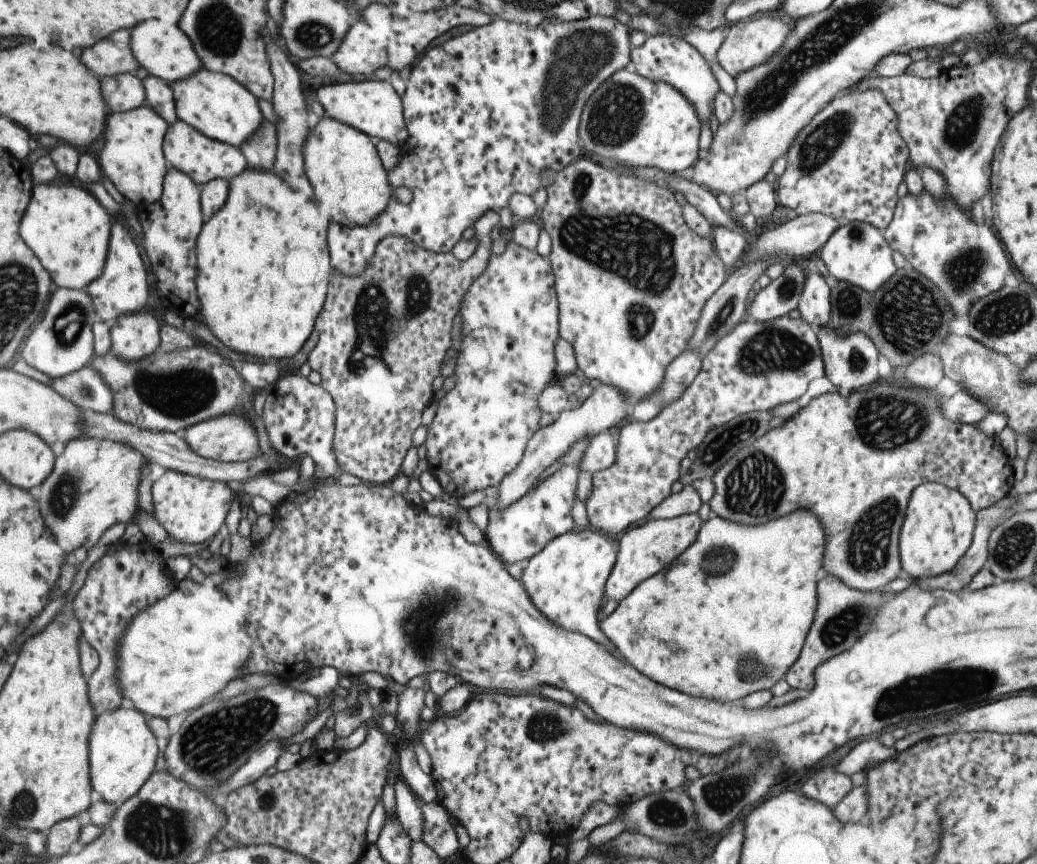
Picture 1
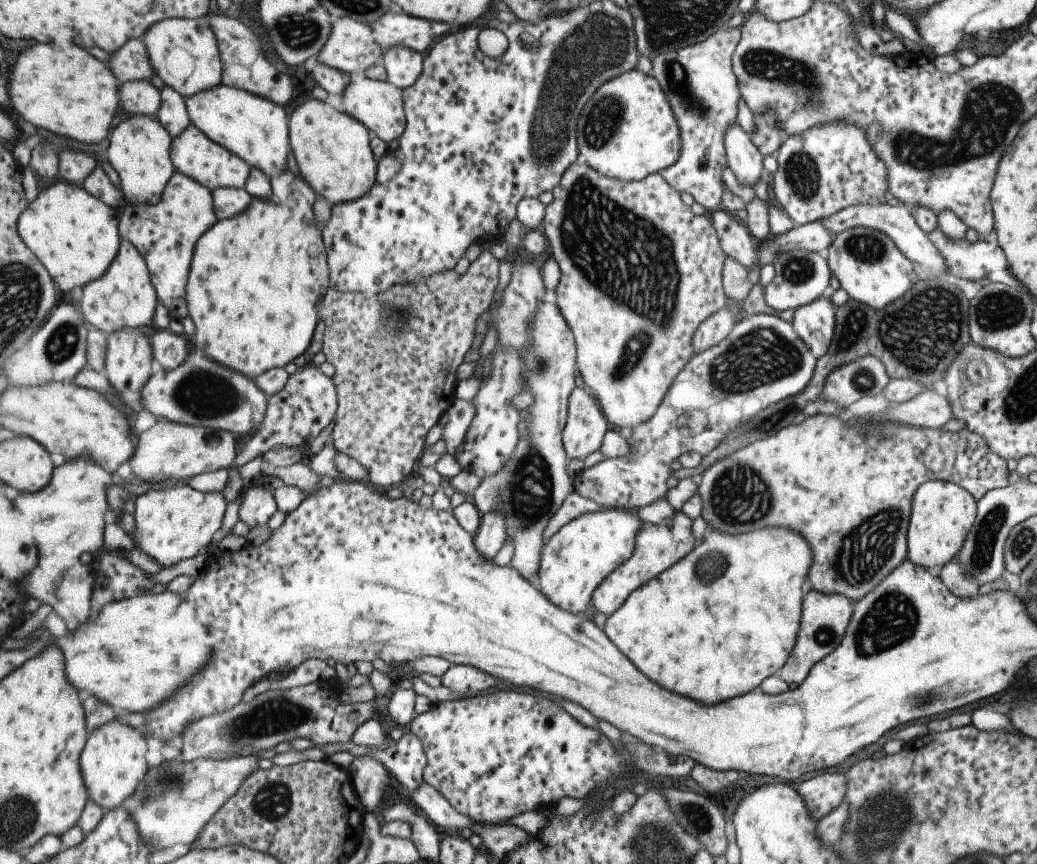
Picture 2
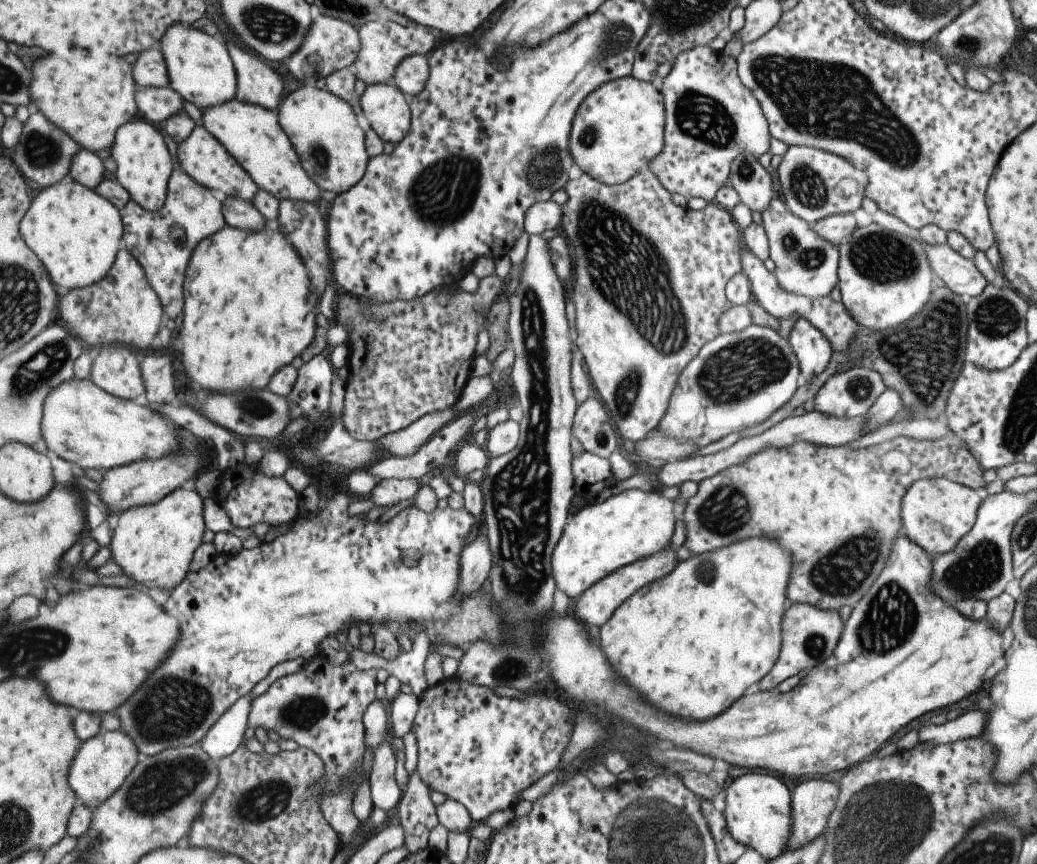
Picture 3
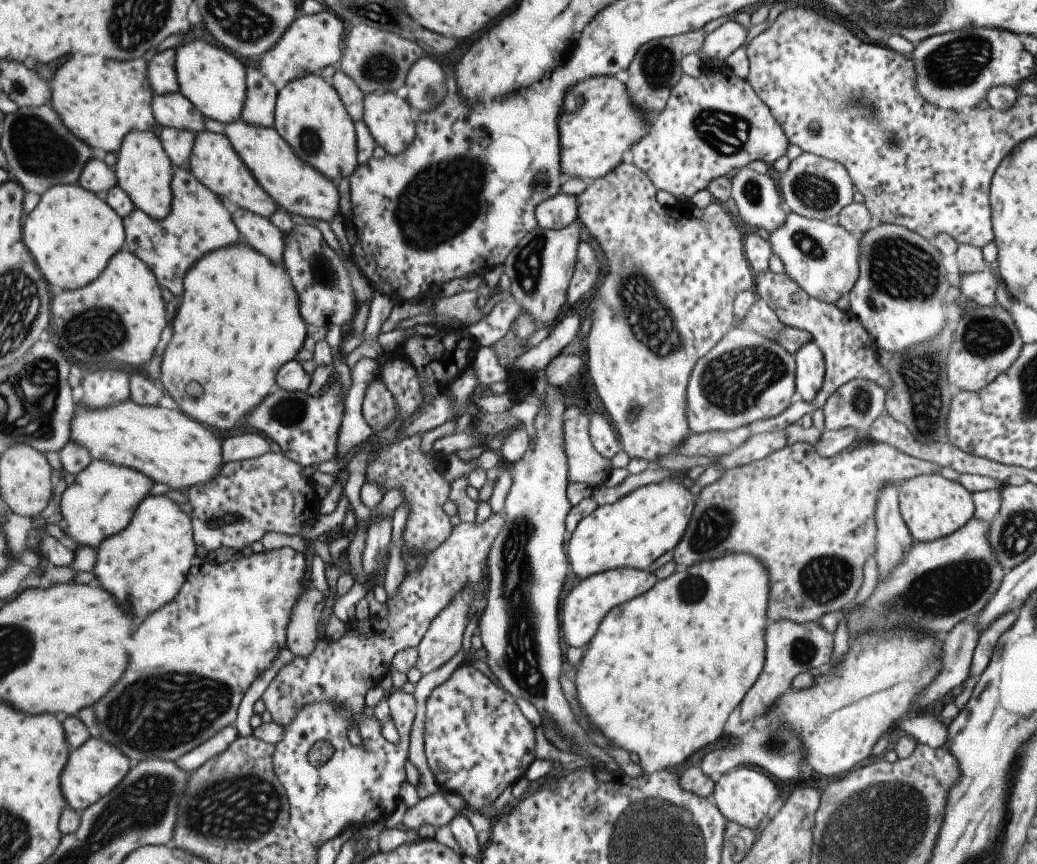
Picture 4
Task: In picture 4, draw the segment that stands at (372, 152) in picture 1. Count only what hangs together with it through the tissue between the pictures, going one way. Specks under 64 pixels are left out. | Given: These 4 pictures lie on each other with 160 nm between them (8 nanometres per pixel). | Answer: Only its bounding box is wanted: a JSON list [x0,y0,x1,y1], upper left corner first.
[274,73,358,182]

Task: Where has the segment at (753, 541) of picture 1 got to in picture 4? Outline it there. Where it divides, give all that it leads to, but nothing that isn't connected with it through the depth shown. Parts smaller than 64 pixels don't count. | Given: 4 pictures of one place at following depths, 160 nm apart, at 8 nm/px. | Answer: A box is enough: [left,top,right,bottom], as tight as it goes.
[571,553,769,775]

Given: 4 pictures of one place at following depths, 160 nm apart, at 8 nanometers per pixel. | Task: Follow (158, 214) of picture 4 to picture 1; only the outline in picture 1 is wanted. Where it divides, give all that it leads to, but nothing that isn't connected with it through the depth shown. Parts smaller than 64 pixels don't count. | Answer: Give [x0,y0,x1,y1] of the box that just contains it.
[96,104,170,206]

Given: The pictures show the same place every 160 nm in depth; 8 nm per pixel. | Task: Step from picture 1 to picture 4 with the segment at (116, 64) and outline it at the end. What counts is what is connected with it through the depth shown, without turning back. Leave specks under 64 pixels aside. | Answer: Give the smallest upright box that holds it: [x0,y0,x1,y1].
[149,49,180,95]

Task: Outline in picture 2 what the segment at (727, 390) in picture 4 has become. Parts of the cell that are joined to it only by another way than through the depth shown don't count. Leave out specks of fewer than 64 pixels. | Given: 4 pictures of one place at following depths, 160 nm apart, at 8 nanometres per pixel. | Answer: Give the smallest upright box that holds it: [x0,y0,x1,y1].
[573,313,816,511]

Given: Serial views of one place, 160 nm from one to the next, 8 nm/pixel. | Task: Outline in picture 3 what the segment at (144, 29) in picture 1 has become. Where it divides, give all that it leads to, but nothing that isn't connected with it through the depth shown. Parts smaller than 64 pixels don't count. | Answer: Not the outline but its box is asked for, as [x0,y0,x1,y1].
[157,22,238,110]

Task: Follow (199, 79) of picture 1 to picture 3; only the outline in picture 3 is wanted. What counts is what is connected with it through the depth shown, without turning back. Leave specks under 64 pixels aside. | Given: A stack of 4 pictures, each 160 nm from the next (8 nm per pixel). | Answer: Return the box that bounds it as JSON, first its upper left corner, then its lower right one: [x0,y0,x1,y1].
[200,97,331,203]

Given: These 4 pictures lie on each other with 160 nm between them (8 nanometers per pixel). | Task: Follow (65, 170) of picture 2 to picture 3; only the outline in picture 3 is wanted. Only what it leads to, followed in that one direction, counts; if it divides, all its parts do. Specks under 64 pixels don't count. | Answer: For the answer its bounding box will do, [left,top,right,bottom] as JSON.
[69,148,107,189]

